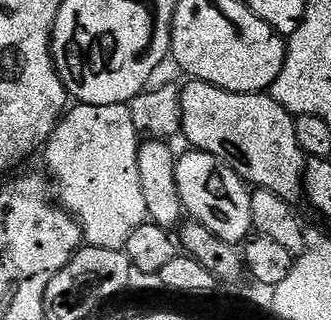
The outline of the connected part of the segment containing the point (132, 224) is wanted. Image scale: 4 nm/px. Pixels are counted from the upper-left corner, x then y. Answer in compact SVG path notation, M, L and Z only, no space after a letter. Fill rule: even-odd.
M77 104L66 111L57 123L57 129L49 136L49 143L45 145L43 155L45 164L49 167L48 175L55 185L56 199L80 224L84 243L88 247L122 250L127 238L131 238L132 232L149 220L142 183L139 182L140 148L139 133L132 122L132 110L129 104L111 106Z

